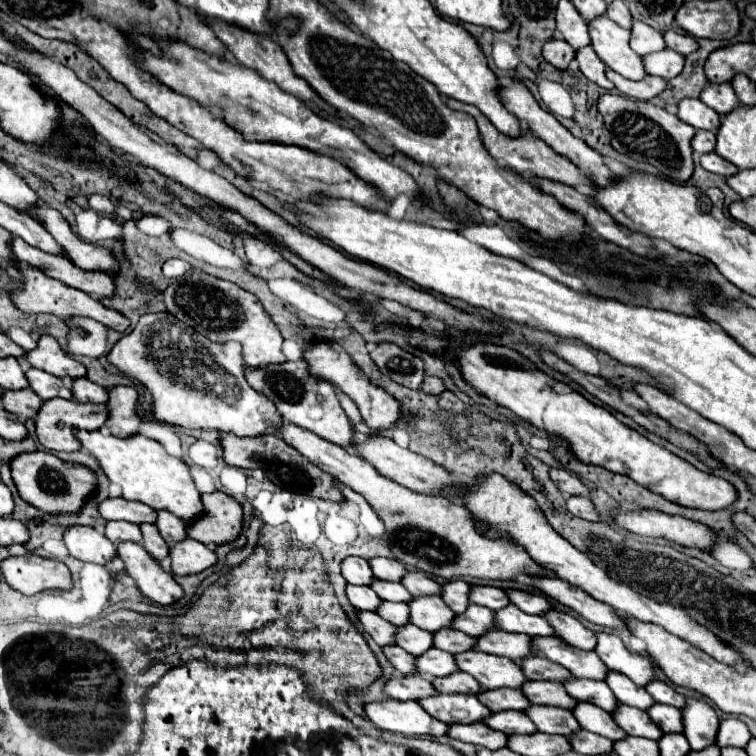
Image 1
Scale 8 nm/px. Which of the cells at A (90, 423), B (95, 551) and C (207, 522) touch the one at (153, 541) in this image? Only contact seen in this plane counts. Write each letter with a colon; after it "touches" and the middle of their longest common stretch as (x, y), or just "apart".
A: apart
B: apart
C: apart

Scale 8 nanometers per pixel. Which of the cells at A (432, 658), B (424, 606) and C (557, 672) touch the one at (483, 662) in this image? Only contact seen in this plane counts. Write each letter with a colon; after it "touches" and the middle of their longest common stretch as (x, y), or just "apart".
A: touches (457, 663)
B: apart
C: touches (523, 671)

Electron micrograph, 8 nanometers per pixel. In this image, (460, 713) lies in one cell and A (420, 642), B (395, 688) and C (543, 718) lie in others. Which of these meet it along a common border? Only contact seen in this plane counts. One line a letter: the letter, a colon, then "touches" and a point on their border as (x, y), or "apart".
A: apart
B: touches (427, 697)
C: apart

